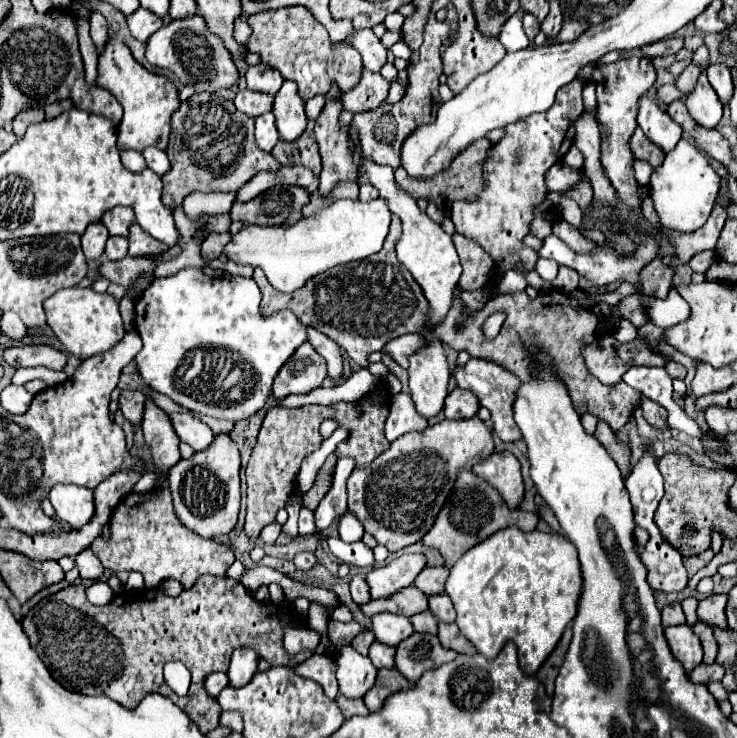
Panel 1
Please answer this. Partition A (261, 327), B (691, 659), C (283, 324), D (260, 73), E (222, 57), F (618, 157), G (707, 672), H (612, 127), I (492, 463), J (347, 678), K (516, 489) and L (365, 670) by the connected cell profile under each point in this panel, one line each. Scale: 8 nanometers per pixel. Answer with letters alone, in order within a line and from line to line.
A C
B
D
E
F H
G
I K
J L

